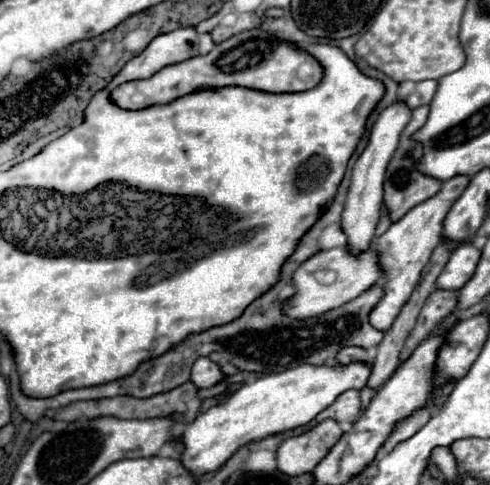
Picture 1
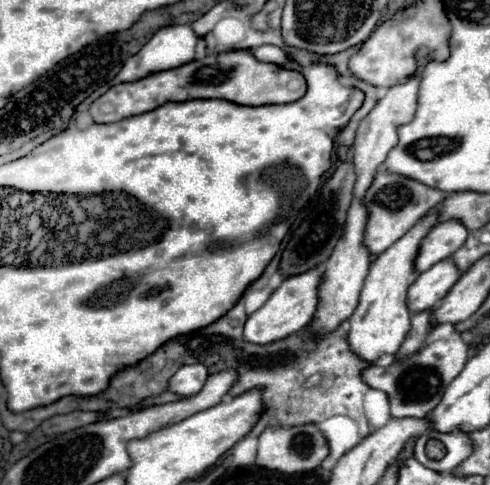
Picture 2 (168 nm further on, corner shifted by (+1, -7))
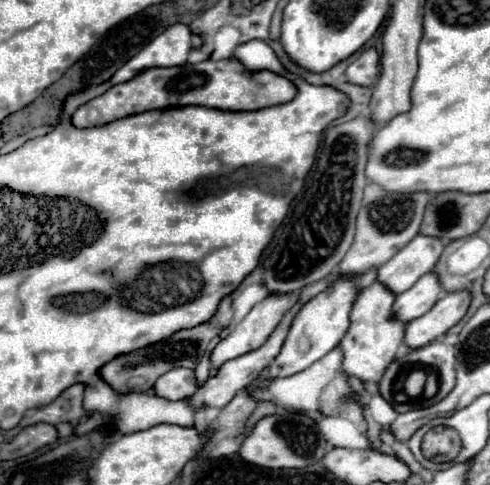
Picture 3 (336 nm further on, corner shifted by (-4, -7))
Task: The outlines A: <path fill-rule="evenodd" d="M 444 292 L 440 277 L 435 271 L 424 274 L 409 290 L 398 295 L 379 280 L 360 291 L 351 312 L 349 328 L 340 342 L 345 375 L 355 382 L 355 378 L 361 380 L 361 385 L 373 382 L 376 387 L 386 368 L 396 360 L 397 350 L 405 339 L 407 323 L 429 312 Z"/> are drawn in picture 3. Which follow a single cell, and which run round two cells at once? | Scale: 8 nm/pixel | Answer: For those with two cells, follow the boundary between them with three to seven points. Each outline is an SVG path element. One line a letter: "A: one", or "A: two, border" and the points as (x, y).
A: two, border (396, 295), (392, 303), (393, 316), (406, 323)

